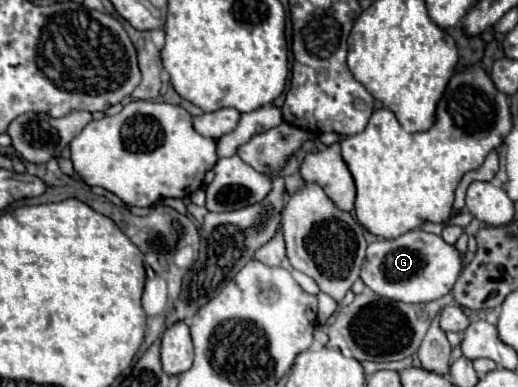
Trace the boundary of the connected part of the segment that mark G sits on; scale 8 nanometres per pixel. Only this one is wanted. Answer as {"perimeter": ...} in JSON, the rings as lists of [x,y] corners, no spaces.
{"perimeter":[[[420,229],[408,231],[396,239],[384,239],[368,245],[362,267],[362,281],[378,295],[402,303],[428,303],[450,293],[464,265],[464,255],[440,235]]]}

